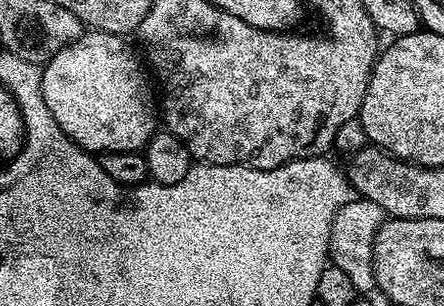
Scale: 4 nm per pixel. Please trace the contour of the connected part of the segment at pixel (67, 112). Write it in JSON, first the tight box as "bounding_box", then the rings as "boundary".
{"bounding_box":[42,30,159,152],"boundary":[[[89,30],[75,42],[63,46],[63,50],[59,50],[59,54],[51,57],[42,67],[44,108],[51,110],[53,123],[61,127],[63,134],[67,134],[86,152],[141,152],[158,131],[159,116],[155,111],[155,92],[154,89],[153,92],[149,89],[150,77],[138,53],[129,49],[129,42],[124,36]]]}

